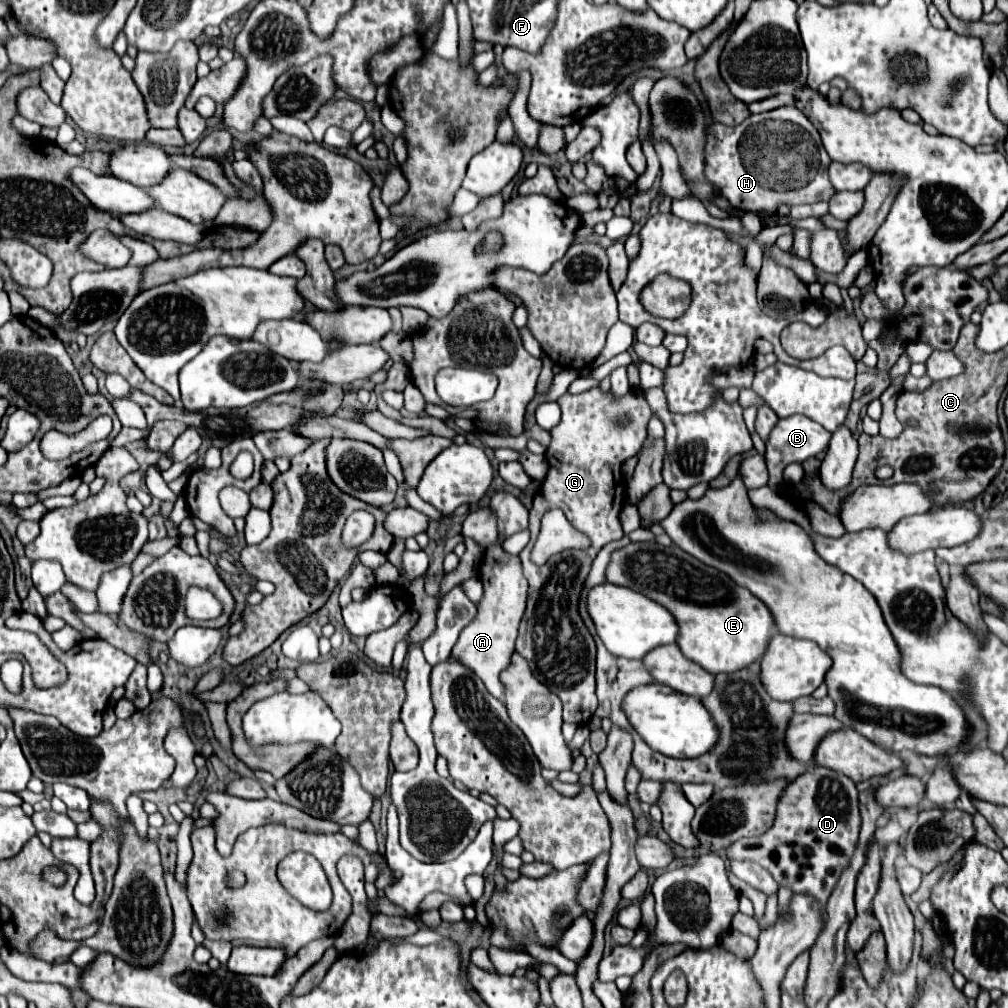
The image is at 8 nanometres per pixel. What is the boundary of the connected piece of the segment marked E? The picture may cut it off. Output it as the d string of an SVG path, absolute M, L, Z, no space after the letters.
M630 543L614 553L606 577L614 585L630 587L666 605L678 621L680 637L676 643L682 653L714 675L734 673L760 661L776 633L774 617L758 597L676 545Z

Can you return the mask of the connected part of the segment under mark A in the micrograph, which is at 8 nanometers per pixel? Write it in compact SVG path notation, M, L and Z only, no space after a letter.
M502 539L498 541L498 545L494 545L494 549L490 549L490 553L486 553L486 561L478 569L478 577L484 583L484 597L478 603L478 615L468 627L464 627L458 643L452 649L452 655L466 663L466 667L474 669L474 673L484 681L484 685L488 685L490 695L494 695L496 699L502 699L506 693L506 687L500 681L500 673L510 665L518 625L526 609L528 591L528 581L522 573L520 559L508 555L500 547L500 543Z

